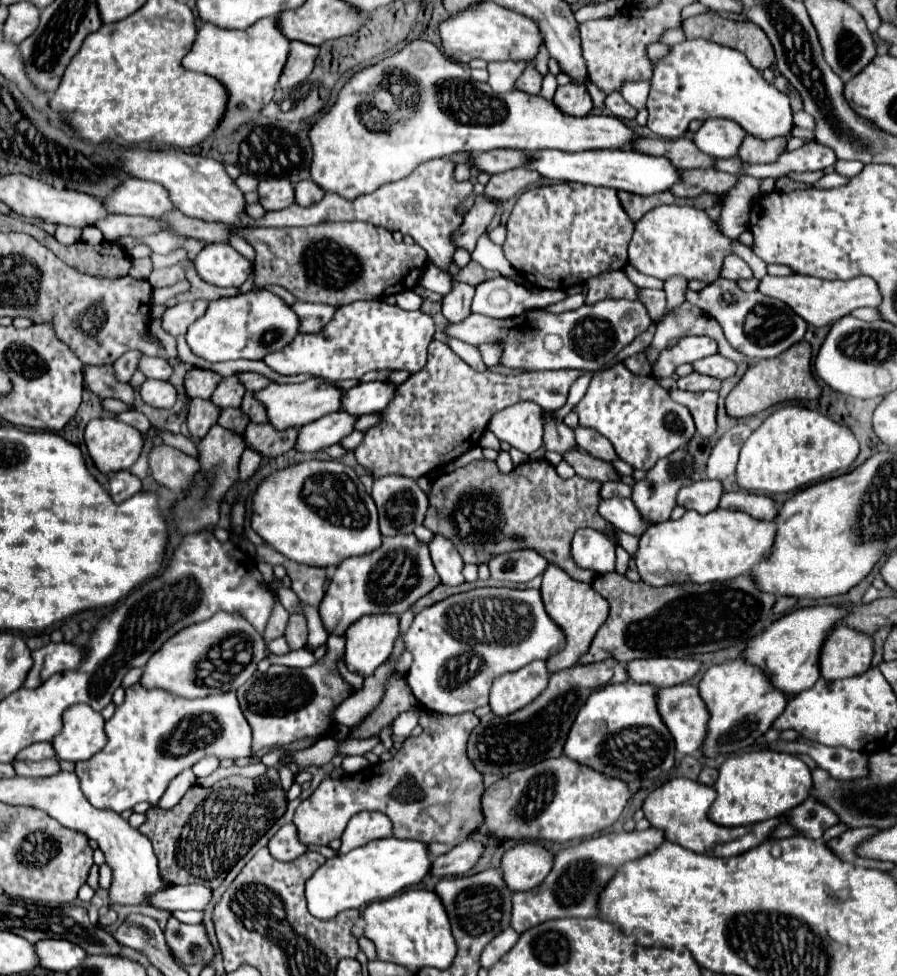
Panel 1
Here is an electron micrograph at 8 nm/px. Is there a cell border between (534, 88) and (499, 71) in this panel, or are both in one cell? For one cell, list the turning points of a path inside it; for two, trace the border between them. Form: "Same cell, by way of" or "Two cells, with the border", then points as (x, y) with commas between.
Two cells, with the border (515, 89), (516, 80), (520, 78), (520, 76), (523, 74), (523, 71), (528, 67), (528, 64), (530, 62)

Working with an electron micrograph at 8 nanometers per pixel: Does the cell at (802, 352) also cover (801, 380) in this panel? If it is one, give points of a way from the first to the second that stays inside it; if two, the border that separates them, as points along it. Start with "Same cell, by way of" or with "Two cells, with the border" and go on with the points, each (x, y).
Same cell, by way of (800, 365)

